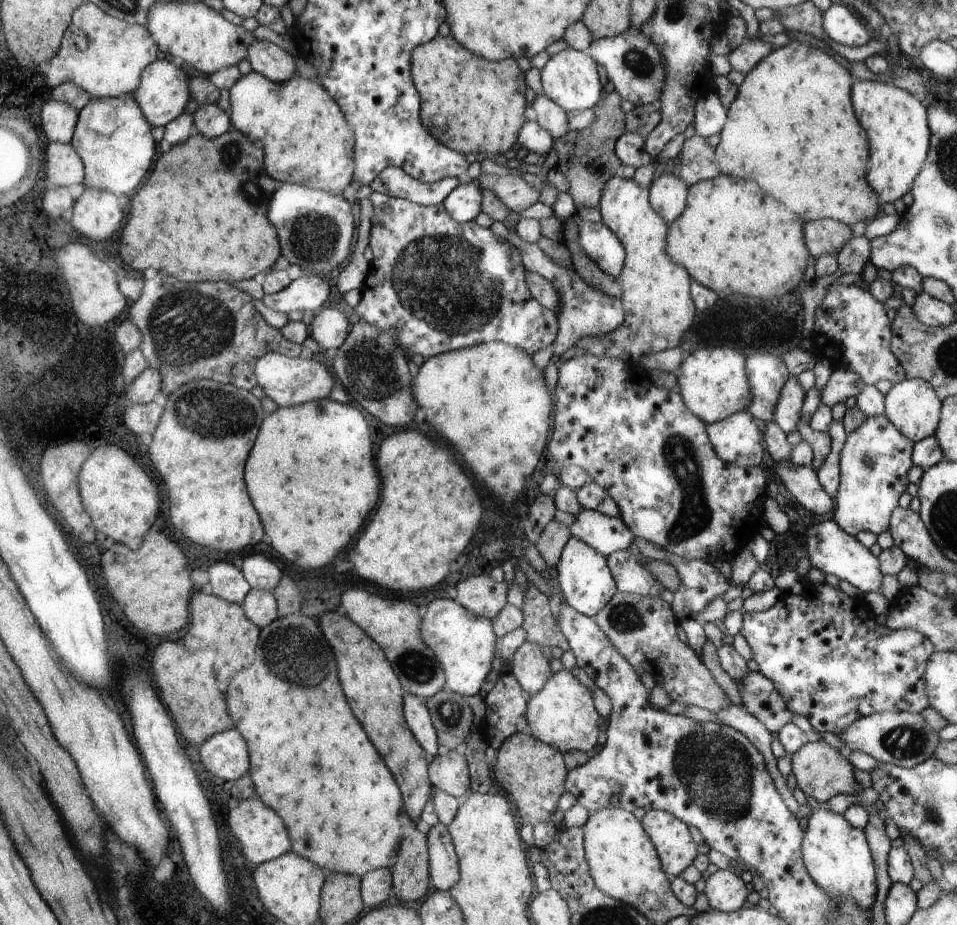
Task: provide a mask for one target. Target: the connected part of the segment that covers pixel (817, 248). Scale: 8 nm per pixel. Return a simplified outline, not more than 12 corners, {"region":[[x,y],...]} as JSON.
{"region":[[834,220],[808,222],[806,244],[815,259],[837,255],[853,237]]}

